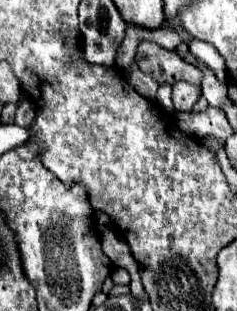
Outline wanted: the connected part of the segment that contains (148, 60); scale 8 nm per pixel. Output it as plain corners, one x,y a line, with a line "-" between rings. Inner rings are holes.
139,42
137,46
137,66
145,70
145,74
151,74
157,84
175,84
175,82
191,82
191,84
201,84
201,72
185,62
177,52
165,50
155,42

